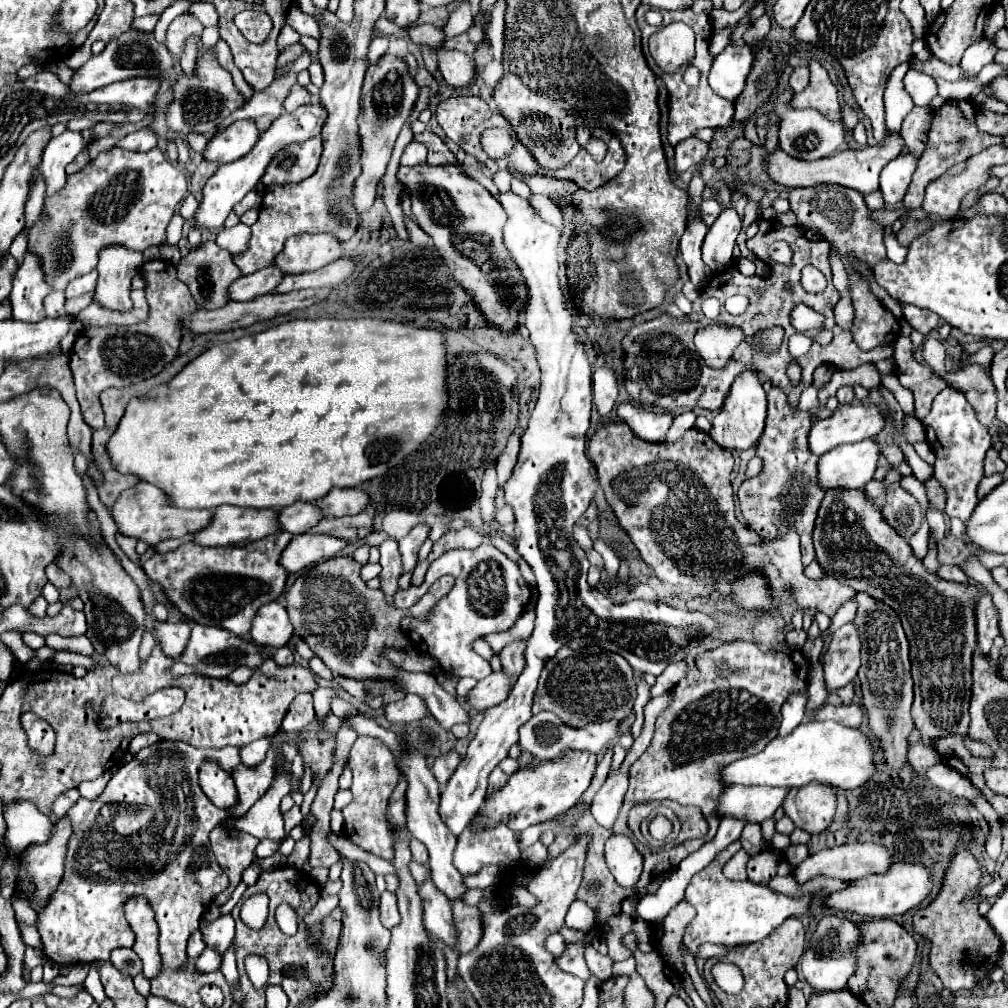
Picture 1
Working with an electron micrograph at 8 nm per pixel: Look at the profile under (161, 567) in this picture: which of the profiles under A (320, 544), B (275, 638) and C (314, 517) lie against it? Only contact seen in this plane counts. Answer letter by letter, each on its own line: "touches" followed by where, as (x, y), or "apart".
A: touches (281, 555)
B: touches (256, 612)
C: touches (287, 531)

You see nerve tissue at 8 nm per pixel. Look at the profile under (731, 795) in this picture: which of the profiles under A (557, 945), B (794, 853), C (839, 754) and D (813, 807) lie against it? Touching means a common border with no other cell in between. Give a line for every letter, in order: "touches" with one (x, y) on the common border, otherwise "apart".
A: apart
B: apart
C: touches (760, 785)
D: touches (784, 798)

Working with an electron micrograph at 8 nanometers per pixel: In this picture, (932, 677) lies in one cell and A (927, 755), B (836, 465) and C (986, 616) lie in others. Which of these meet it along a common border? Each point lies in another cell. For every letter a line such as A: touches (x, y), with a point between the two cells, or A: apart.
A: touches (927, 745)
B: touches (844, 487)
C: touches (974, 623)

